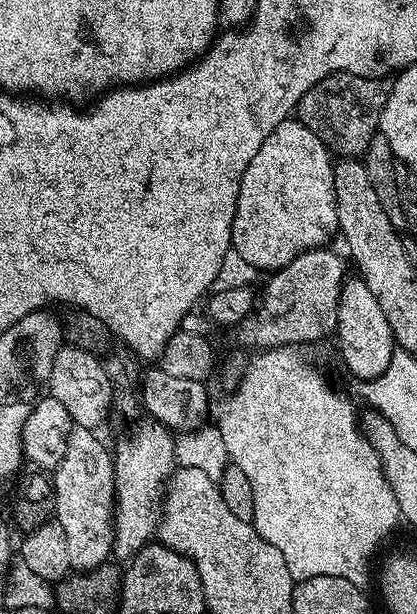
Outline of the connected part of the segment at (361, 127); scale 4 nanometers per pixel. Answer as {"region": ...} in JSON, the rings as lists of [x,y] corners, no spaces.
{"region":[[[339,71],[336,75],[324,77],[298,102],[296,118],[303,123],[335,156],[338,157],[361,157],[366,154],[372,137],[379,134],[378,122],[382,116],[384,105],[390,96],[390,83],[385,78],[369,79],[363,75],[353,75],[347,71]]]}

